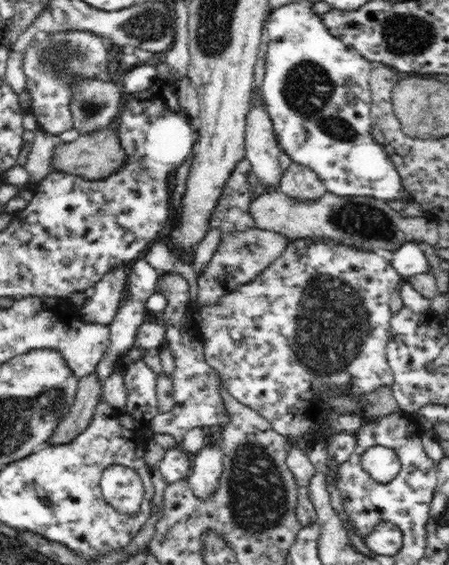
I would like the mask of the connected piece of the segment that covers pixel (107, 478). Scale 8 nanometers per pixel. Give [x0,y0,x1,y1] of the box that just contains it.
[99,464,145,518]

